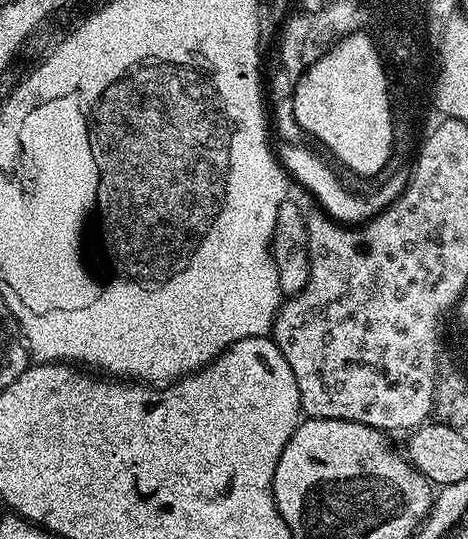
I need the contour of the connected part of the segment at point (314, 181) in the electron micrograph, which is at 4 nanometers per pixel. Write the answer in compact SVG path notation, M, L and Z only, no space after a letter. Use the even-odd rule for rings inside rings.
M286 144L281 150L278 150L278 157L281 166L296 181L296 179L316 198L319 207L324 210L329 217L344 225L361 225L379 214L386 207L397 199L405 190L408 183L408 174L403 172L394 172L390 178L377 190L376 194L368 196L358 196L346 190L331 168L308 149L298 144Z

